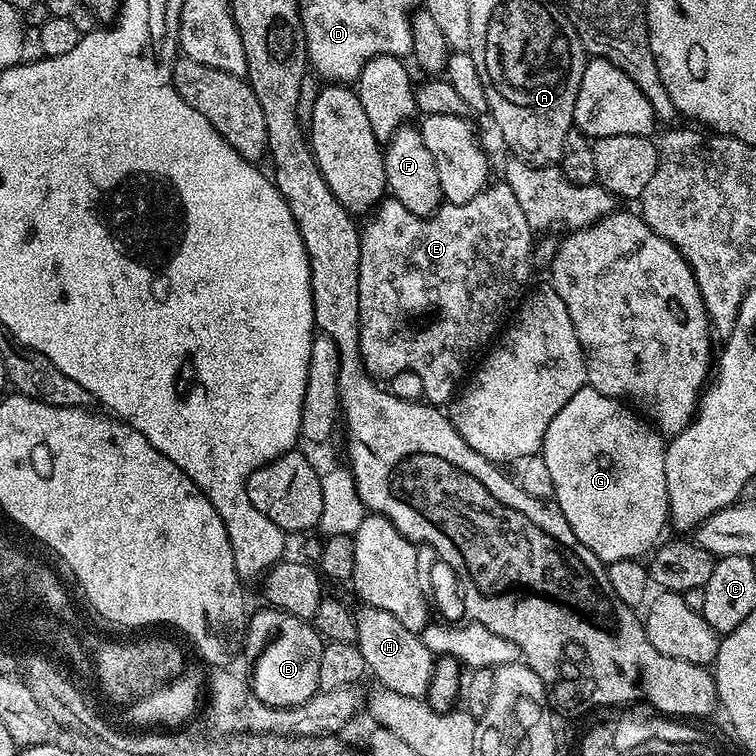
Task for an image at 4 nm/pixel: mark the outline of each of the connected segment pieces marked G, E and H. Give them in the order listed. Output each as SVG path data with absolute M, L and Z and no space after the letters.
M585 386L558 410L550 430L546 430L542 455L554 482L554 503L562 510L570 530L605 565L619 560L634 560L657 547L664 524L669 523L666 490L666 447L661 436L643 415L637 414L625 401Z
M503 182L495 184L465 204L441 204L433 216L410 214L402 202L385 198L375 209L373 220L360 228L358 310L364 368L384 382L402 370L414 370L422 378L424 400L433 406L447 405L457 395L469 375L468 363L497 339L534 273L534 229L526 222L514 190Z
M363 605L356 610L355 643L362 654L365 669L376 676L381 687L386 687L406 697L425 697L432 683L436 658L423 644L421 635L403 626L394 614L378 607Z

